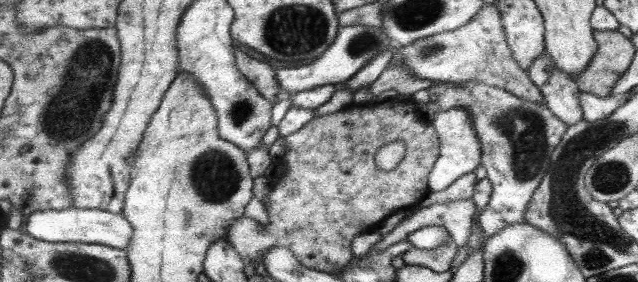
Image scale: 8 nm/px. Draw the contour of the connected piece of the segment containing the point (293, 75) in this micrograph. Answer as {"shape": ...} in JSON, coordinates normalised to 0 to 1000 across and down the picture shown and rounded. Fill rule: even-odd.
{"shape":[[[567,85],[533,96],[525,149],[497,213],[473,238],[434,241],[434,277],[442,319],[467,330],[476,319],[487,319],[511,298],[534,298],[556,270],[582,213],[591,206],[599,184],[618,163],[618,149],[603,121],[600,96],[577,96]]]}

